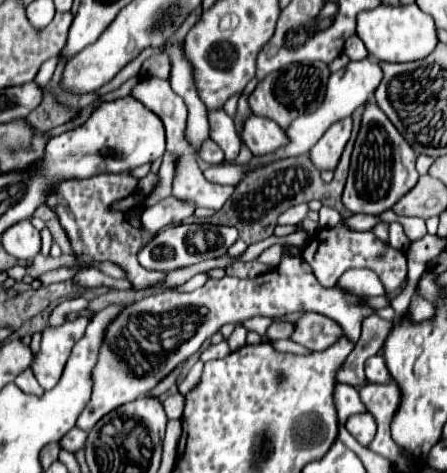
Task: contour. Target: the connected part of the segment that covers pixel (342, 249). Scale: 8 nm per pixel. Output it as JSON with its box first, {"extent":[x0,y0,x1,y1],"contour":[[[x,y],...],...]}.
{"extent":[302,223,406,293],"contour":[[[338,223],[330,229],[320,229],[318,235],[310,239],[310,243],[302,249],[302,259],[312,267],[316,279],[324,287],[332,287],[338,283],[344,271],[352,267],[366,267],[378,275],[382,285],[386,285],[386,293],[398,289],[406,279],[406,257],[398,253],[390,245],[384,245],[372,231],[354,231],[344,223]]]}

